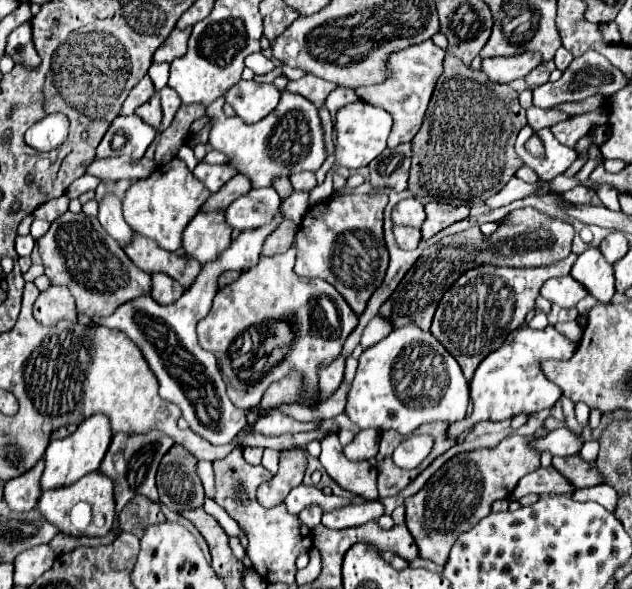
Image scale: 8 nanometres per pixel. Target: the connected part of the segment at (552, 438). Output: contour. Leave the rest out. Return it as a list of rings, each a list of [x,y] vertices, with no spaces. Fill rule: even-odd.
[[[559,428],[549,432],[545,438],[535,440],[535,448],[539,452],[549,450],[553,456],[573,456],[581,452],[583,442],[585,442],[583,436],[571,432],[569,428]]]

